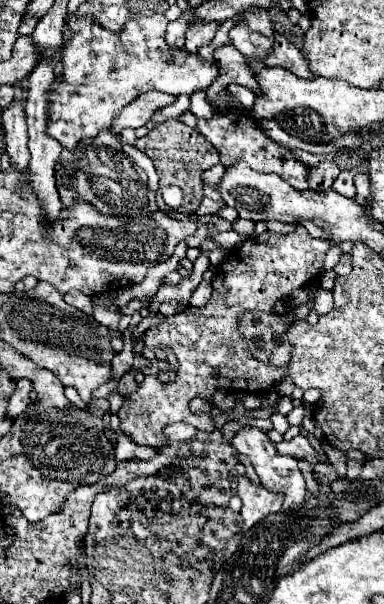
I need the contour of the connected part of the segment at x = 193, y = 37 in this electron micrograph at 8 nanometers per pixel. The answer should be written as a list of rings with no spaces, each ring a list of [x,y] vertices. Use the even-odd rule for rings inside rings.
[[[207,22],[207,24],[193,24],[185,32],[185,50],[189,54],[195,54],[203,44],[209,44],[211,38],[215,38],[215,32],[219,28],[219,22]]]

